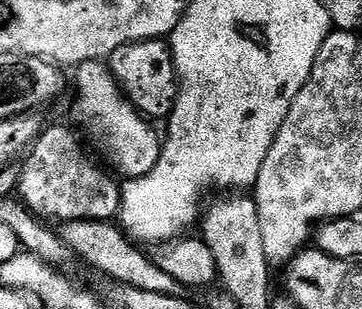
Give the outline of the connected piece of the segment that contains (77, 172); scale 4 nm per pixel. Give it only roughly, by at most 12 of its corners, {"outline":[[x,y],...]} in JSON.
{"outline":[[44,127],[18,199],[51,222],[114,221],[120,181],[80,133]]}

